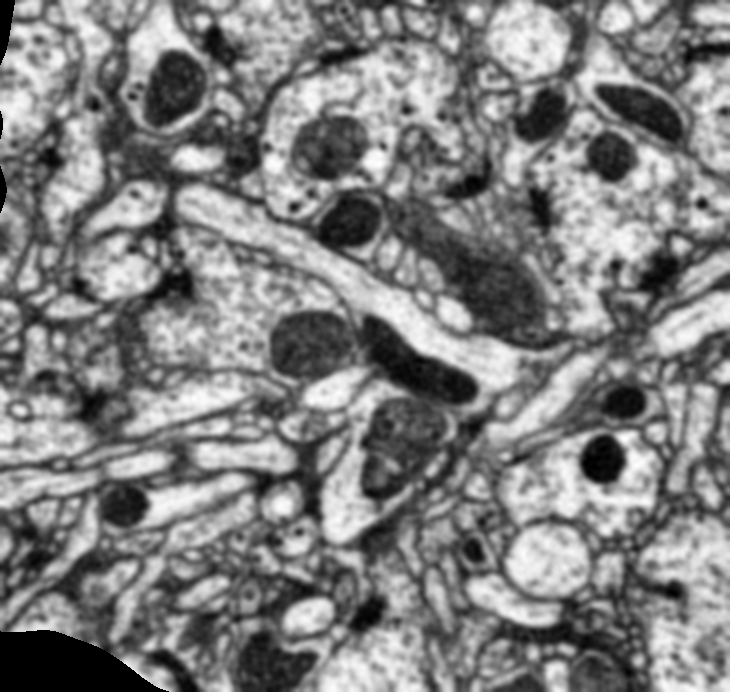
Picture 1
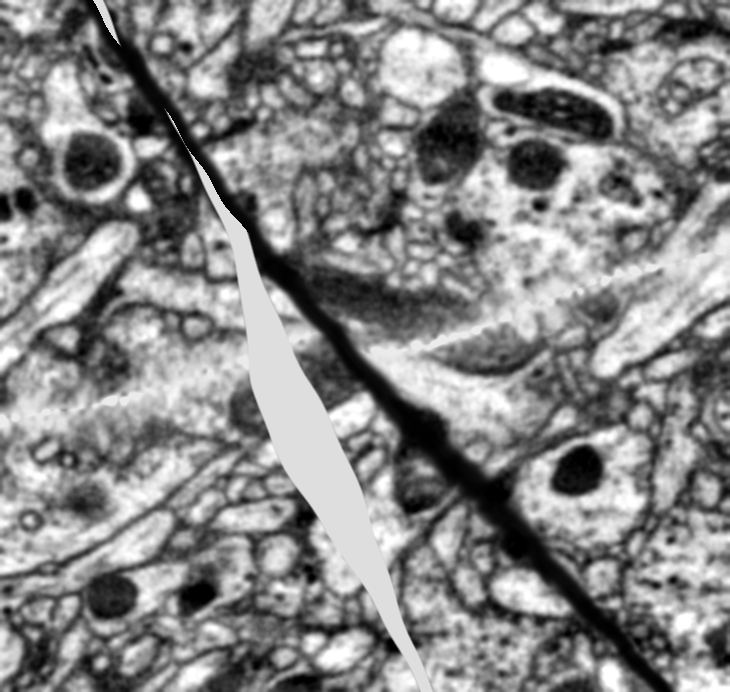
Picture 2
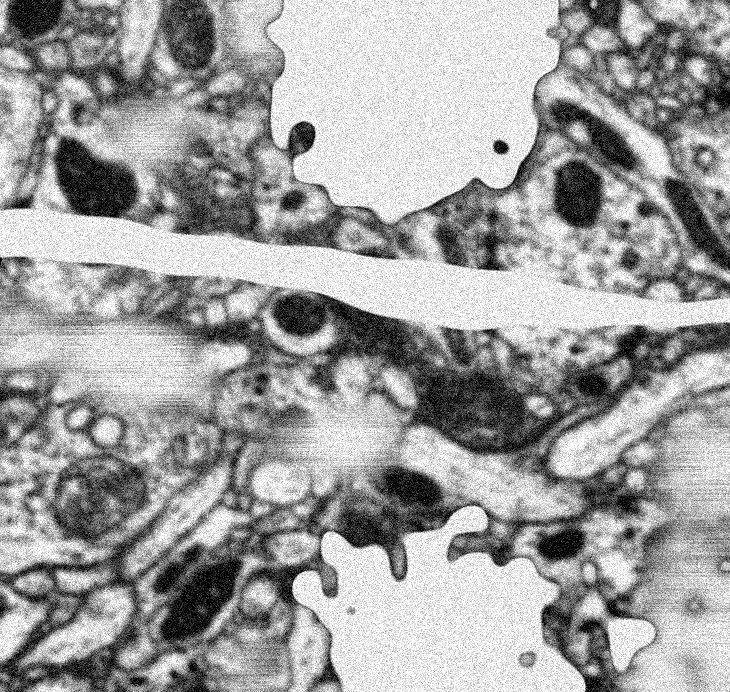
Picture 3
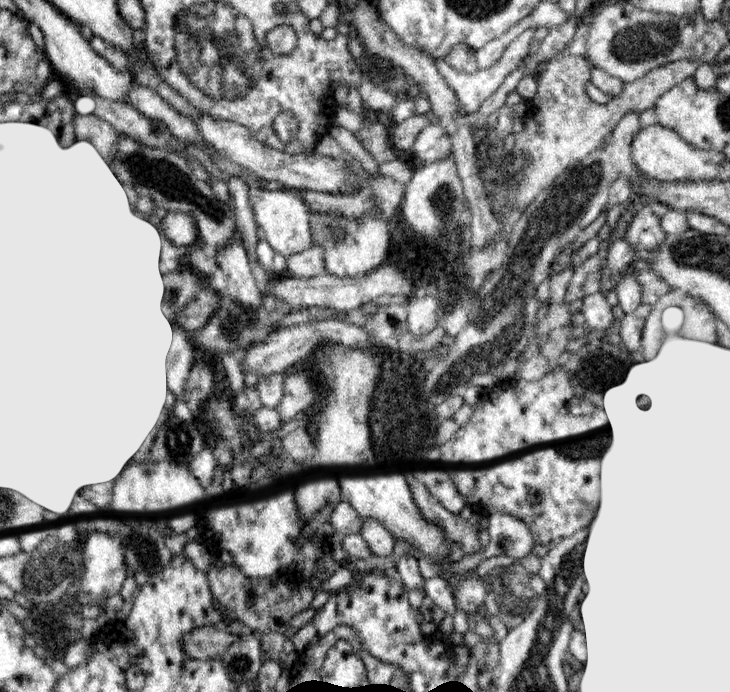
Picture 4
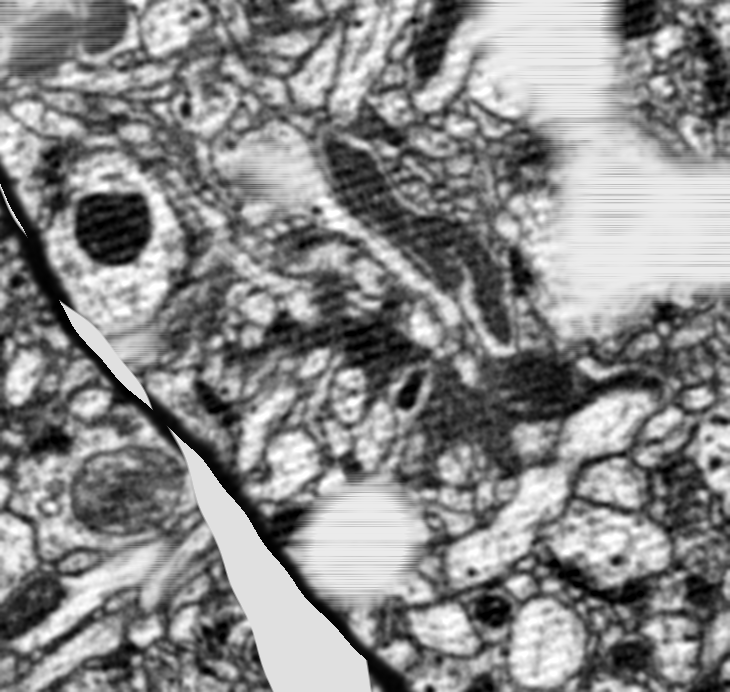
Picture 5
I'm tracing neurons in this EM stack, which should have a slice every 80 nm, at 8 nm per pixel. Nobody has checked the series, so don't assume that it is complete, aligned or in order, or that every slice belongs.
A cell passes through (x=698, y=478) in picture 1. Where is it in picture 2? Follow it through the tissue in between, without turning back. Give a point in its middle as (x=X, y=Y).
(x=706, y=488)

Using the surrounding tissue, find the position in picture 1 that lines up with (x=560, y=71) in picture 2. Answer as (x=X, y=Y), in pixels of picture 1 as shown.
(x=653, y=71)

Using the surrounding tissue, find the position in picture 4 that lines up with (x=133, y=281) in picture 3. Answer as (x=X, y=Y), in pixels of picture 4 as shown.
(x=436, y=30)

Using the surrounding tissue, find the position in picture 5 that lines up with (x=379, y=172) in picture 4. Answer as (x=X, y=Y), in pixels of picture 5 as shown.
(x=272, y=361)

